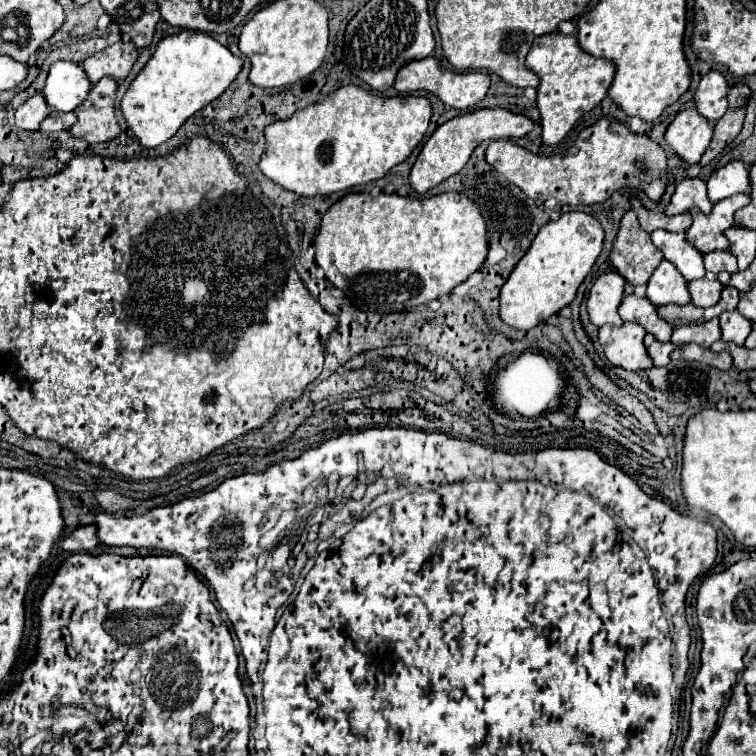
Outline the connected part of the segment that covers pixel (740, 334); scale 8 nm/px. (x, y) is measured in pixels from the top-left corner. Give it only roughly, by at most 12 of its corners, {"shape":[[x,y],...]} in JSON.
{"shape":[[737,310],[723,312],[721,340],[743,346],[751,322]]}

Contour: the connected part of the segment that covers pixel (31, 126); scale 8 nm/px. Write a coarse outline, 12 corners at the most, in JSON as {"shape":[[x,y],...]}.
{"shape":[[41,94],[31,96],[15,110],[15,126],[37,130],[49,114]]}

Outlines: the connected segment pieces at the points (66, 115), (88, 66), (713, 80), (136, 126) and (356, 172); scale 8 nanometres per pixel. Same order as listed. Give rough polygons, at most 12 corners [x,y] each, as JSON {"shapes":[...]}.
{"shapes":[[[51,112],[41,132],[69,130],[77,122],[73,112]],[[117,42],[83,60],[91,84],[121,82],[139,50]],[[721,72],[701,78],[695,110],[717,122],[727,108],[729,86]],[[209,34],[159,40],[121,100],[141,146],[167,142],[243,60]],[[341,86],[265,128],[259,168],[299,196],[383,178],[431,104]]]}

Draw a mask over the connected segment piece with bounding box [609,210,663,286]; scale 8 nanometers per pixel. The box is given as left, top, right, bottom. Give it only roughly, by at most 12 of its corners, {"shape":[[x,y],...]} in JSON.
{"shape":[[633,210],[621,218],[611,268],[631,286],[645,284],[661,252]]}

